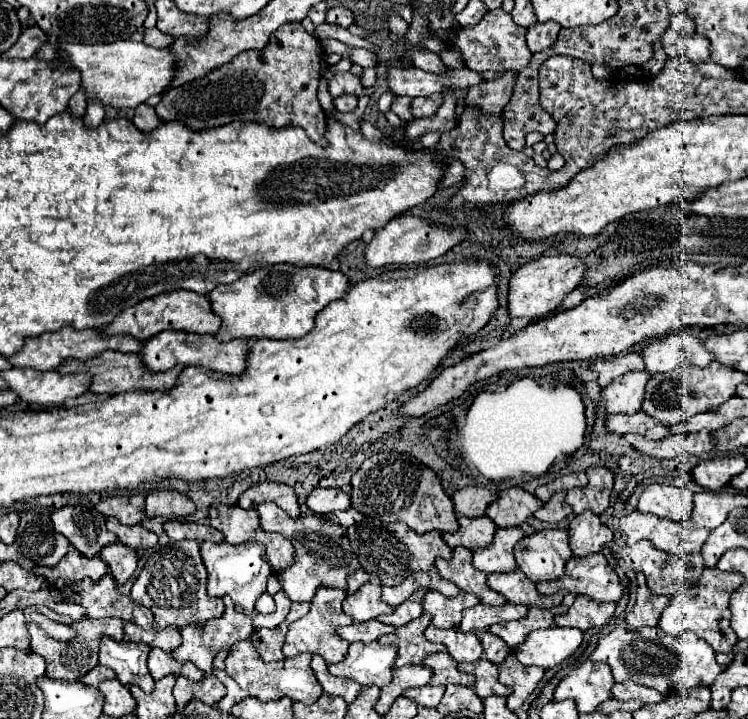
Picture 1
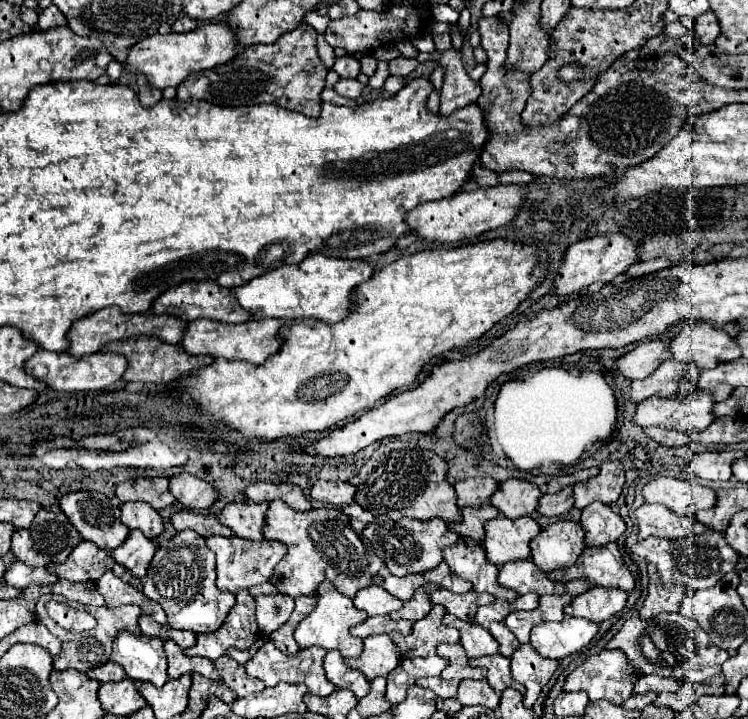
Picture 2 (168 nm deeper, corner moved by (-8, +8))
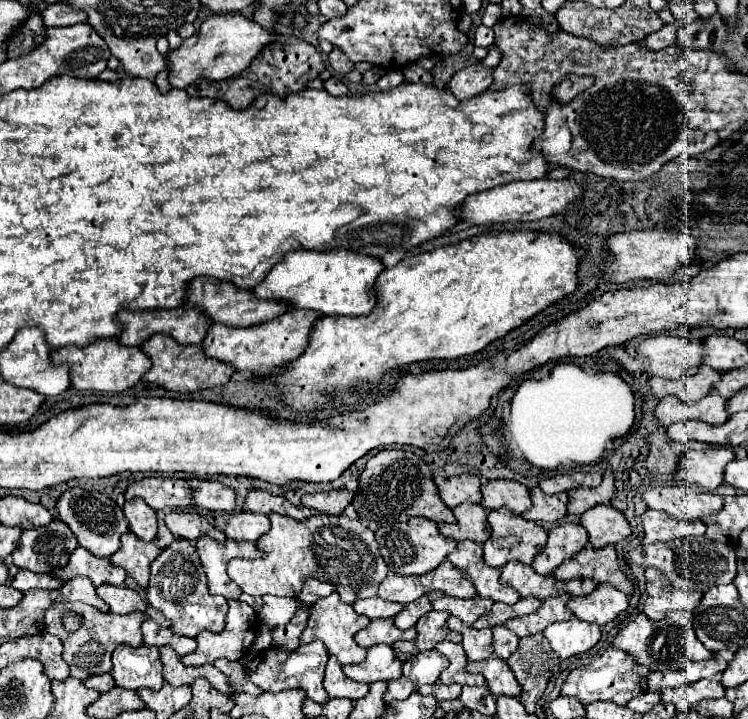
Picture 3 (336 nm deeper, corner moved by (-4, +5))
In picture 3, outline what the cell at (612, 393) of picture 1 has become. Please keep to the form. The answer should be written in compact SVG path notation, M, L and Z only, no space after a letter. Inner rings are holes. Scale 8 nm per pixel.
M701 365L695 371L695 375L687 373L687 377L681 377L681 379L649 377L647 387L651 389L655 399L661 399L665 395L675 395L687 403L695 403L709 393L709 389L715 381L719 381L719 371L715 371L707 365Z

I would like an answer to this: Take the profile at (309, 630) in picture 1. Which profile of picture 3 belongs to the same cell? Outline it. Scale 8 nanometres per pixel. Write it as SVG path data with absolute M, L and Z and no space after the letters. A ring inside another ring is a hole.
M331 593L329 597L323 597L323 599L315 601L309 607L309 613L311 613L309 615L309 625L303 631L303 635L301 635L301 643L311 643L313 639L321 639L325 643L327 651L331 655L335 655L341 661L341 665L355 665L355 663L361 663L365 659L365 649L359 647L353 641L353 635L369 625L367 617L357 615L349 603L343 603L339 599L337 593Z

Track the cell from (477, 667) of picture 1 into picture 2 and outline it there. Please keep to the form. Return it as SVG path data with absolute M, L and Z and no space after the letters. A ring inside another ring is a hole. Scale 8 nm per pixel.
M491 654L491 656L481 656L477 666L487 668L487 680L493 686L493 690L497 694L501 694L505 688L515 688L519 692L523 692L523 686L519 682L513 680L511 670L509 670L509 658L505 658L503 654Z

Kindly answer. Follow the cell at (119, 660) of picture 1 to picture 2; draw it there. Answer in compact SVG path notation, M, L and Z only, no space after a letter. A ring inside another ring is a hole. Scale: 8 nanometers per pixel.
M127 632L117 634L111 660L123 666L127 678L131 680L151 682L157 688L169 680L167 656L163 652L161 638L135 636Z

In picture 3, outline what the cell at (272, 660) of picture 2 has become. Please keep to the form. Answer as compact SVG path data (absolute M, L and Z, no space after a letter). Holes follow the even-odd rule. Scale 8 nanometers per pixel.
M313 641L309 645L299 645L299 649L287 653L281 647L271 647L263 655L255 657L247 663L247 677L261 687L263 691L283 691L283 689L305 689L307 697L315 703L327 703L329 695L323 689L323 671L327 665L327 649L321 641Z

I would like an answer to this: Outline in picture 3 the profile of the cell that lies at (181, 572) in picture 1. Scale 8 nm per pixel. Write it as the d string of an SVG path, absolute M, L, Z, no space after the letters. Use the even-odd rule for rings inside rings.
M175 539L151 565L151 579L147 585L147 603L161 611L177 635L197 637L201 631L219 633L225 629L227 599L209 595L207 577L199 561L197 549L187 539Z

